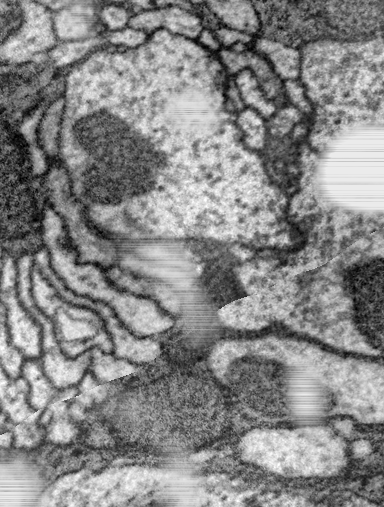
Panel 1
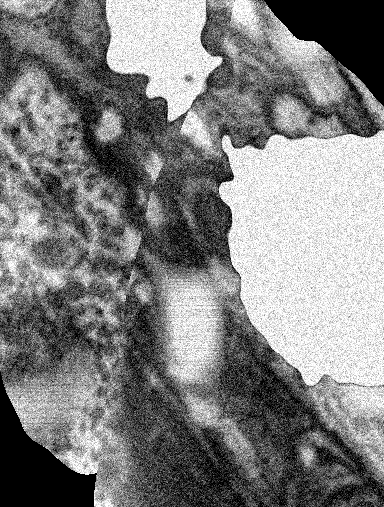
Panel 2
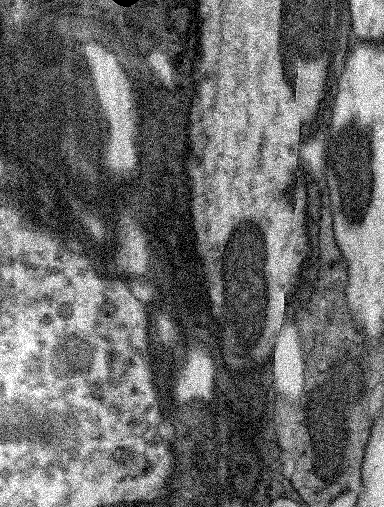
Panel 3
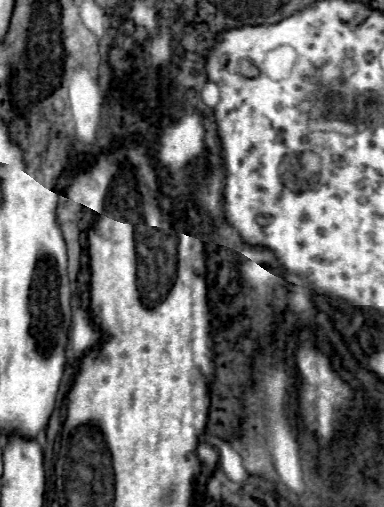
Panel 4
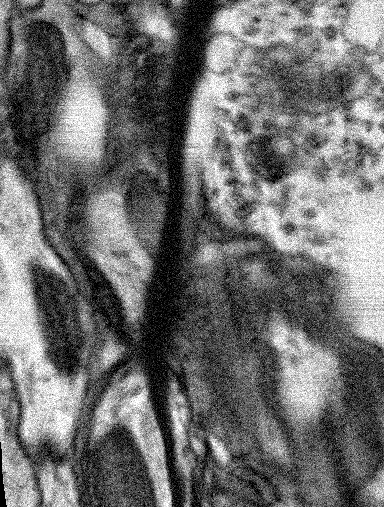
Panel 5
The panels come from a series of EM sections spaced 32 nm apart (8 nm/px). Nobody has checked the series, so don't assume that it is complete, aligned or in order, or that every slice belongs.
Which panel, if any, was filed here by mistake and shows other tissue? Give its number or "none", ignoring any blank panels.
1

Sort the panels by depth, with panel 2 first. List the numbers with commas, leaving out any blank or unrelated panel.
2, 3, 4, 5

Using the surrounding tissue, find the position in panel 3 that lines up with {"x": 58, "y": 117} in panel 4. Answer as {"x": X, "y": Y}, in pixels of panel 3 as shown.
{"x": 314, "y": 360}

